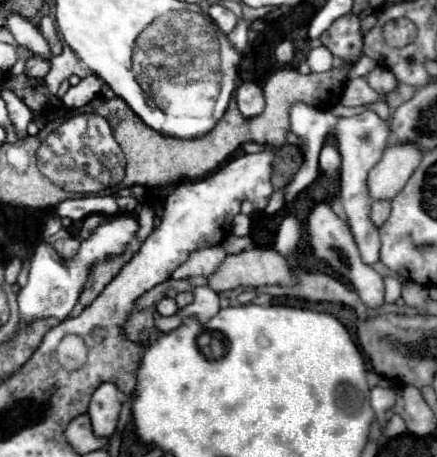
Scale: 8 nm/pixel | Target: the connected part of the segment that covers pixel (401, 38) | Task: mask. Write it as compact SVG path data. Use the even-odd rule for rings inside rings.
M396 19L386 23L384 37L392 47L404 47L416 39L416 27L408 19Z

